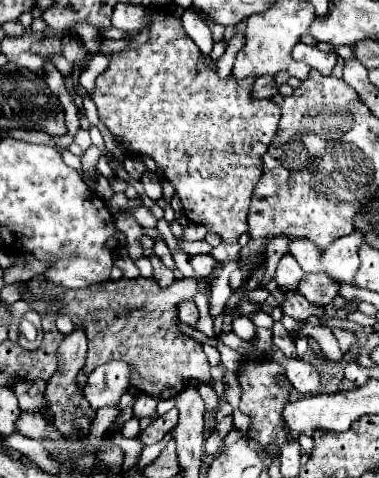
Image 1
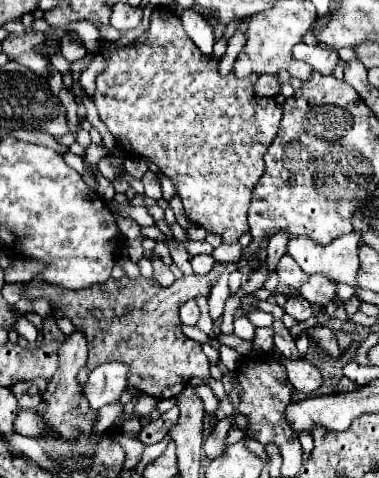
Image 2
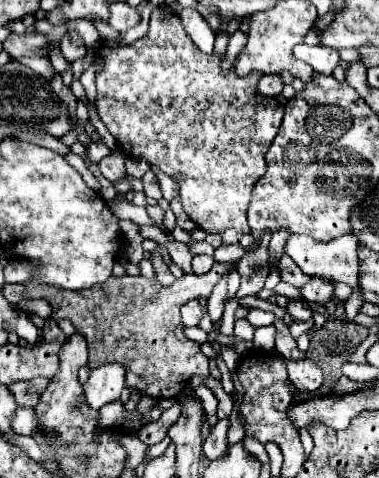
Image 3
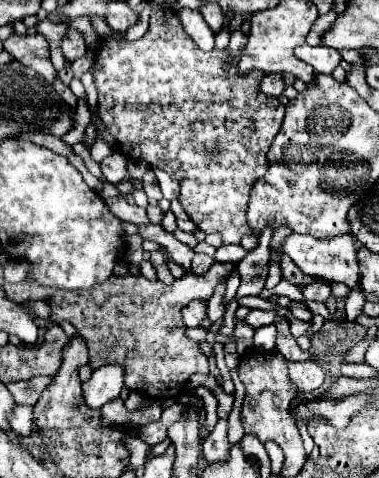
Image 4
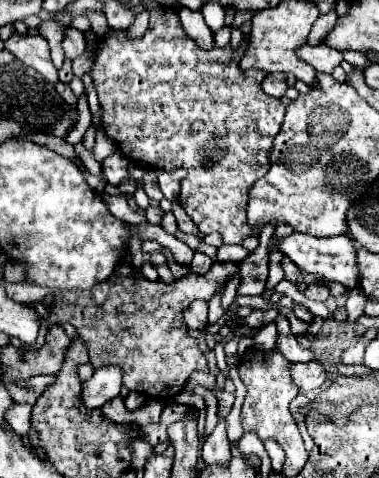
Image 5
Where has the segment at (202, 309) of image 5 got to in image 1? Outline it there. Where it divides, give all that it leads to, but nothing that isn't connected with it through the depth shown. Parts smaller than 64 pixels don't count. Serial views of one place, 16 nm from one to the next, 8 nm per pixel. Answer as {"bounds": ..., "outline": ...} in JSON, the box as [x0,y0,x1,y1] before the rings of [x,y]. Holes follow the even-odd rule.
{"bounds":[178,300,200,326],"outline":[[[186,300],[184,304],[180,304],[178,314],[180,314],[180,322],[182,324],[188,324],[188,326],[194,326],[198,322],[198,318],[200,318],[194,300]]]}

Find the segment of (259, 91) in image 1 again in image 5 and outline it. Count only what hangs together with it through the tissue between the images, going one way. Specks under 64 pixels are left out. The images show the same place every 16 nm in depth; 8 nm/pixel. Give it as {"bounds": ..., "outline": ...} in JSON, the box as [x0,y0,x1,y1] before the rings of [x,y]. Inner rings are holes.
{"bounds":[262,74,288,98],"outline":[[[268,74],[266,80],[262,82],[262,90],[268,94],[268,96],[274,96],[274,98],[282,98],[288,90],[288,84],[286,84],[286,74]]]}

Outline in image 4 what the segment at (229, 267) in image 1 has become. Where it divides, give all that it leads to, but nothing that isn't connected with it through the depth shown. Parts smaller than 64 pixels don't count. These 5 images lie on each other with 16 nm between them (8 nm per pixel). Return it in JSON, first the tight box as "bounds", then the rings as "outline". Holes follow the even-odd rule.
{"bounds":[208,284,226,324],"outline":[[[220,284],[218,288],[216,288],[216,296],[212,296],[210,300],[208,300],[208,320],[212,322],[212,324],[216,324],[222,316],[224,316],[224,306],[222,306],[222,298],[224,298],[224,290],[226,290],[226,284]]]}

